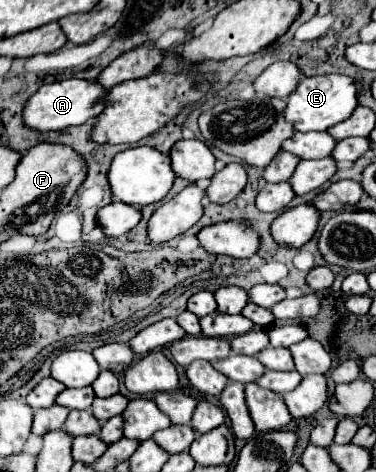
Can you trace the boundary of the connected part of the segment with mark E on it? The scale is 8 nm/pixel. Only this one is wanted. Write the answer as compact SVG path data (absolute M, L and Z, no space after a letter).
M325 74L325 76L303 78L297 84L297 88L289 94L283 114L285 120L293 124L293 128L299 132L311 132L311 130L321 132L333 124L347 120L355 108L357 108L357 90L351 78L343 74Z

